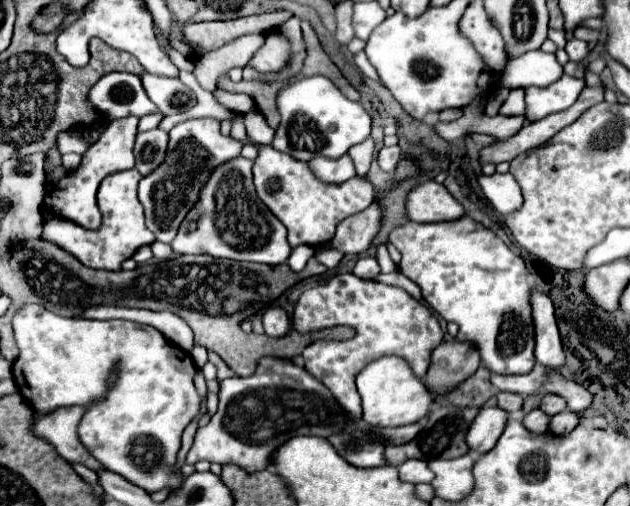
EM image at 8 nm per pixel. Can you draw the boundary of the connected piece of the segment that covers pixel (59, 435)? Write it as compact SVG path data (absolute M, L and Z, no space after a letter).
M60 408L58 412L52 412L52 416L38 416L34 412L34 432L46 438L50 444L54 444L58 454L70 464L84 464L94 472L106 470L80 444L76 434L80 418L82 418L82 408Z

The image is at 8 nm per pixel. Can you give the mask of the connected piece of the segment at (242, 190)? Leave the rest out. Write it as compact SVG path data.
M240 156L234 158L232 164L222 164L222 168L214 170L214 176L210 176L206 188L202 190L198 208L194 208L180 224L180 230L170 246L174 254L208 254L214 258L258 262L268 266L284 264L292 252L286 240L286 228L256 196L252 184L252 160Z

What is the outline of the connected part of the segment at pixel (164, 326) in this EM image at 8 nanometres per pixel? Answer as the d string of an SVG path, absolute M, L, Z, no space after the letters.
M90 308L90 312L86 312L86 318L132 320L156 328L158 332L162 332L162 336L166 336L168 342L172 342L174 346L186 352L190 352L194 346L190 326L172 312L152 312L152 310L134 310L134 308Z

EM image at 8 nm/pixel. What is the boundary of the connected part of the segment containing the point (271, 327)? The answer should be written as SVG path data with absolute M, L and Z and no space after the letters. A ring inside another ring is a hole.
M268 306L262 314L262 324L266 330L266 336L282 338L290 332L290 318L288 314L278 306Z

